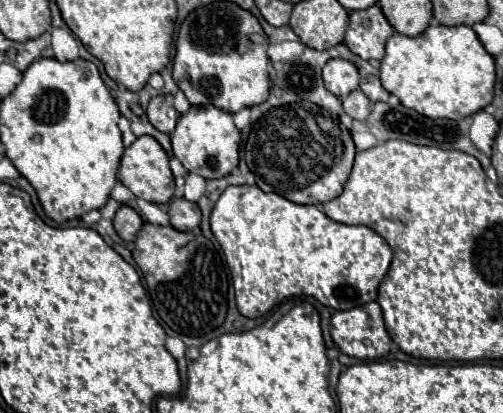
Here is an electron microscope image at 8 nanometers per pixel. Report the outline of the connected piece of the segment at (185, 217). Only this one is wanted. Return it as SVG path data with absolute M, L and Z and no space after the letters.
M173 198L169 202L169 218L171 218L173 228L191 232L201 222L201 210L197 204L193 204L185 198Z

